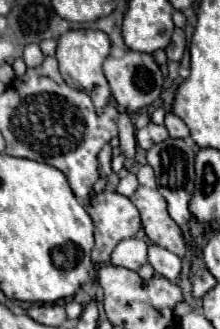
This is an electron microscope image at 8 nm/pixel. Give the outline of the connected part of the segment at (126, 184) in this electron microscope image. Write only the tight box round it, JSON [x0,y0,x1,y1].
[117,172,137,196]

